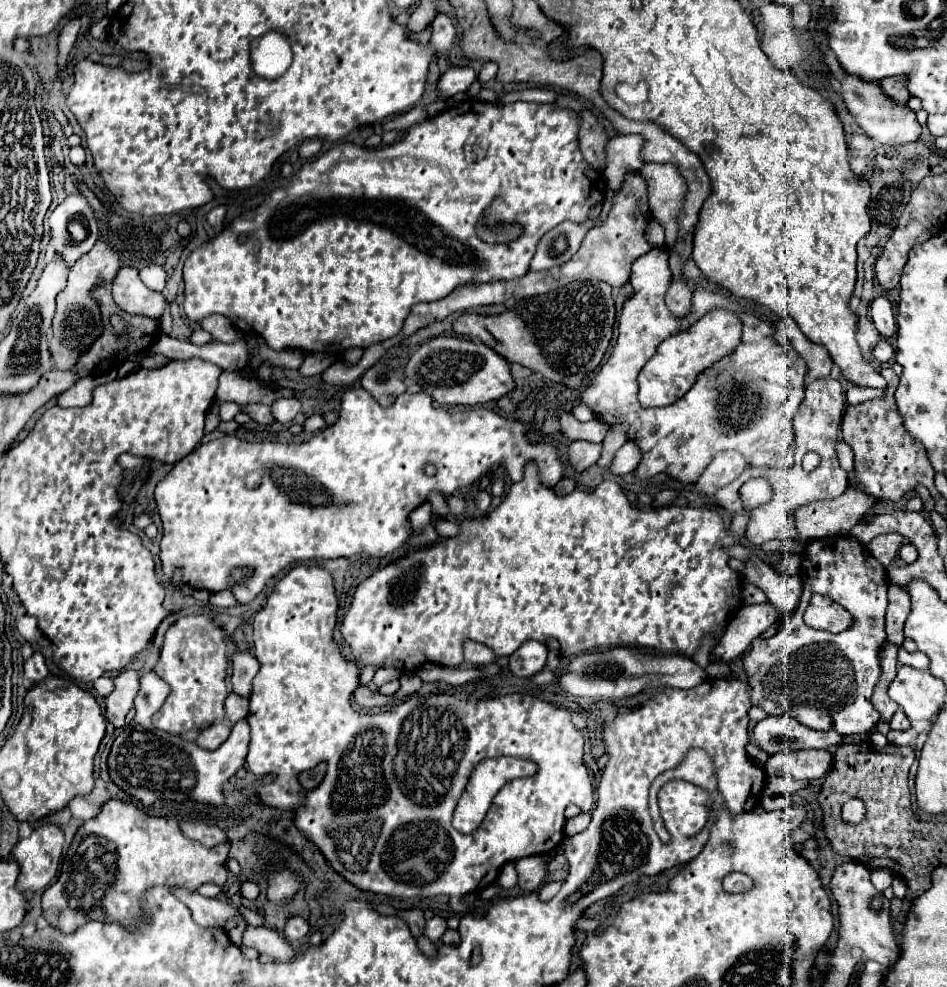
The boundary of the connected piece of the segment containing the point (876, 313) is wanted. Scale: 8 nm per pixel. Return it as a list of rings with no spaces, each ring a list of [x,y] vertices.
[[[879,296],[873,304],[871,304],[871,320],[875,324],[875,328],[879,330],[879,334],[883,338],[893,338],[897,328],[895,328],[895,312],[891,302],[887,300],[887,296]]]

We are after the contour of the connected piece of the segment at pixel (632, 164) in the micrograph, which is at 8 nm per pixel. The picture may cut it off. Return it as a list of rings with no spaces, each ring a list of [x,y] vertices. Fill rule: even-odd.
[[[635,134],[627,136],[613,136],[605,146],[605,158],[607,166],[603,170],[609,188],[617,190],[623,182],[623,174],[637,172],[643,166],[643,160],[639,156],[643,146],[643,138]]]

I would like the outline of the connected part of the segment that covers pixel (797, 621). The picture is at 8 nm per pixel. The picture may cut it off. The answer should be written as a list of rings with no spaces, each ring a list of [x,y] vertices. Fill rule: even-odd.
[[[827,536],[823,540],[813,540],[801,556],[801,576],[803,576],[803,596],[797,610],[785,620],[781,630],[773,638],[755,638],[751,650],[743,658],[747,680],[751,684],[751,704],[763,708],[769,716],[787,714],[801,724],[815,730],[835,730],[843,734],[867,734],[879,722],[879,712],[871,704],[873,688],[879,680],[879,648],[885,642],[885,610],[887,610],[887,578],[885,568],[867,552],[863,544],[847,536]],[[811,594],[823,594],[841,604],[847,612],[853,612],[853,628],[831,634],[807,628],[803,622],[803,608],[808,606]],[[831,688],[845,688],[845,694],[831,710]]]

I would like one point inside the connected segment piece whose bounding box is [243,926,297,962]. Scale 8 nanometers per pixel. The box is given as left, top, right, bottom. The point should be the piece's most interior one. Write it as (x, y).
(267, 941)

